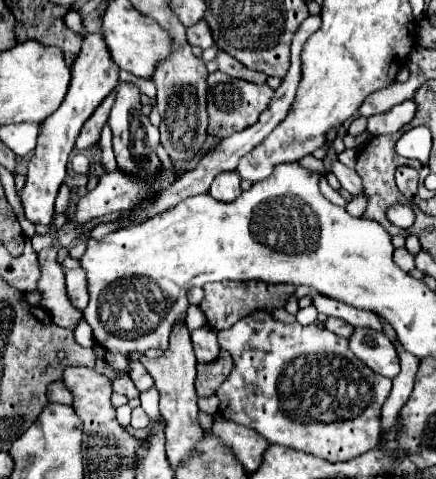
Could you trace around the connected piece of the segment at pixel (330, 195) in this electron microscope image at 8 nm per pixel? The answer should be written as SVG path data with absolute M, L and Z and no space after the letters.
M322 177L322 179L320 179L320 191L322 191L322 195L324 195L330 203L340 205L340 207L346 207L346 203L348 203L348 201L346 201L338 191L334 191L334 189L328 185L326 177Z

